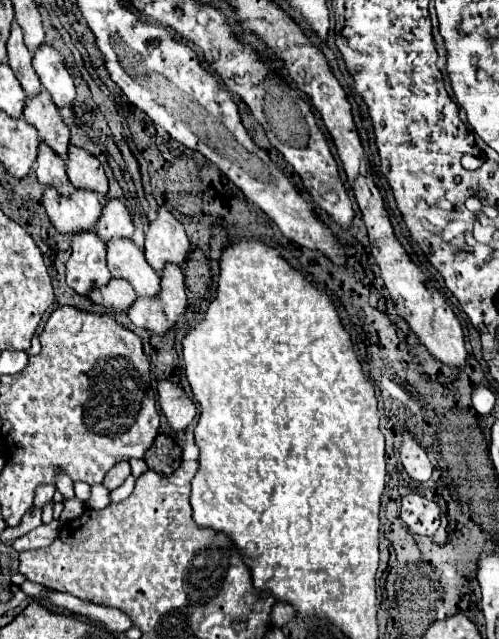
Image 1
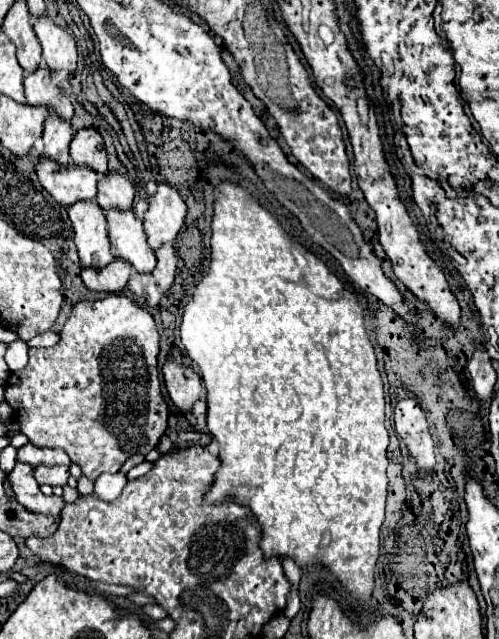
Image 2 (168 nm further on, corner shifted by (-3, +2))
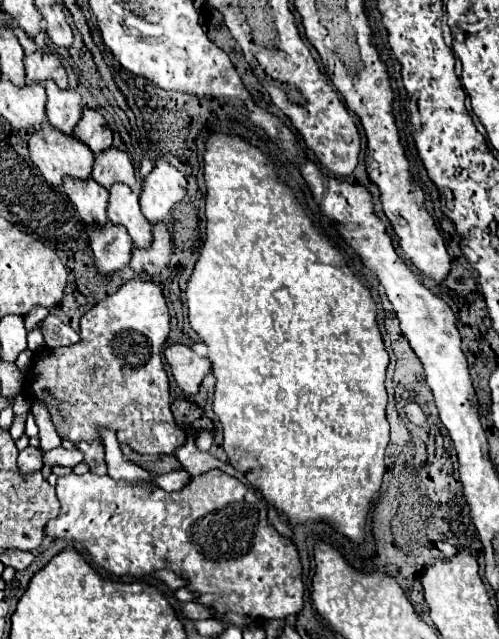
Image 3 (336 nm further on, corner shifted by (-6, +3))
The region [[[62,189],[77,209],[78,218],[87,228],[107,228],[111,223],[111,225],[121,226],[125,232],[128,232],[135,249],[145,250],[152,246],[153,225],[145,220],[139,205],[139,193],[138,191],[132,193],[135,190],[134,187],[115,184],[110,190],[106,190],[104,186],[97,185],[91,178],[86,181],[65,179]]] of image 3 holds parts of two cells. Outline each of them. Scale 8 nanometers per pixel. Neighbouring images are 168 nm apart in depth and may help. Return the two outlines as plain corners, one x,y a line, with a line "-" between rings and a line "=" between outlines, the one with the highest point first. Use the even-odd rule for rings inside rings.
92,178
86,181
65,179
62,189
87,228
107,228
109,190
97,185
=
112,185
107,214
111,225
121,226
128,232
135,249
145,250
152,246
153,225
145,220
139,205
139,193
132,193
134,190
129,185

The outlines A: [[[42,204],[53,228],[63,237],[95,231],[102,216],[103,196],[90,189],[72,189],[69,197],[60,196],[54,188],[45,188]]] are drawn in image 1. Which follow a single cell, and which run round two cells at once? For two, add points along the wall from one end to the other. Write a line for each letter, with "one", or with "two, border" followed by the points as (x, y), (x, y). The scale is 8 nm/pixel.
A: one

